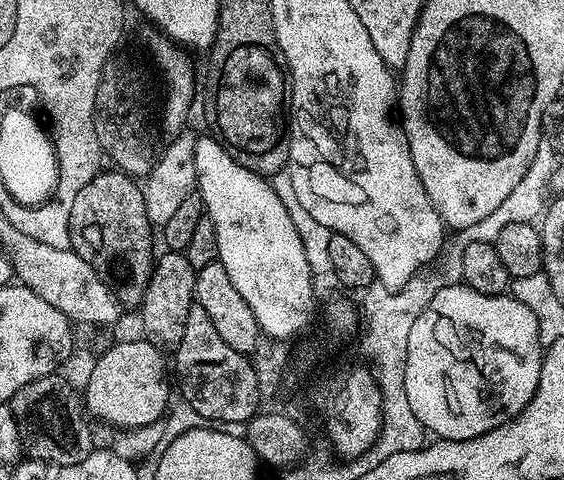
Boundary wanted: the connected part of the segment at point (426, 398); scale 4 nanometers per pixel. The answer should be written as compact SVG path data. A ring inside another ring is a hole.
M457 283L440 289L423 306L418 319L412 321L410 327L410 340L406 343L406 400L410 403L411 410L417 415L420 424L433 438L441 441L461 441L462 439L474 439L486 431L494 431L502 427L508 421L513 421L522 410L530 403L534 391L538 387L538 379L544 362L544 349L540 344L538 335L538 319L534 319L530 307L518 303L510 295L499 297L498 295L482 295L474 291L469 285Z

